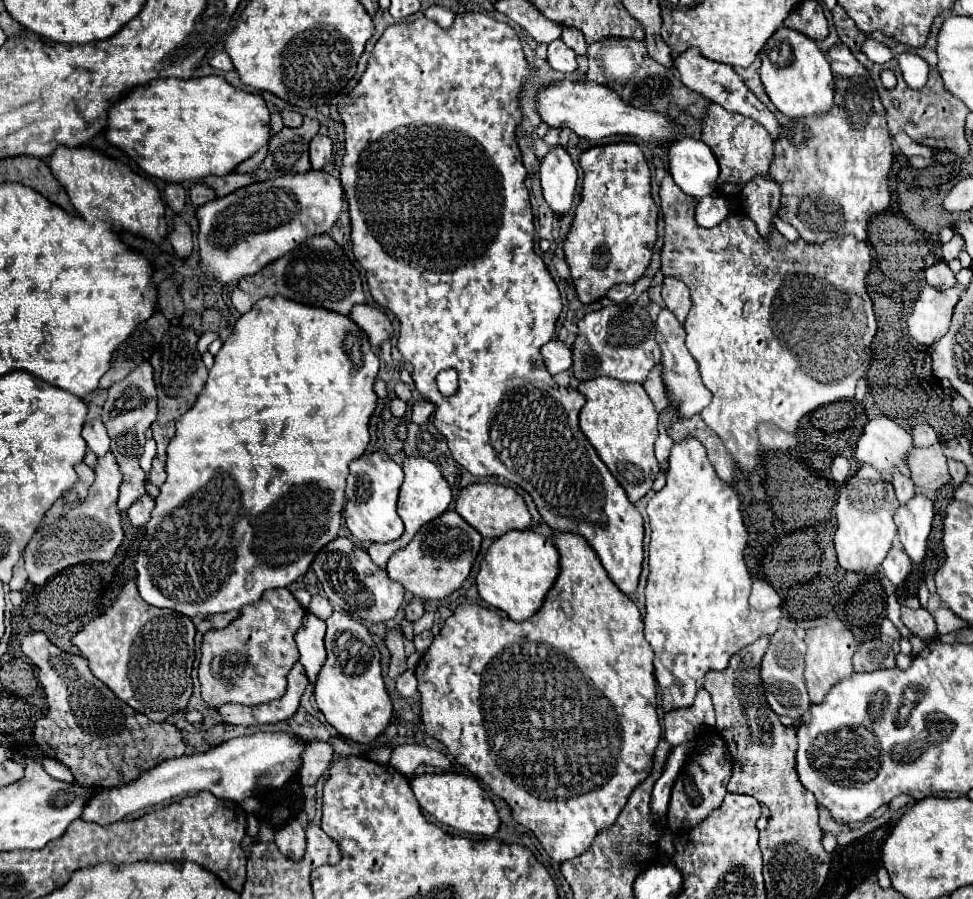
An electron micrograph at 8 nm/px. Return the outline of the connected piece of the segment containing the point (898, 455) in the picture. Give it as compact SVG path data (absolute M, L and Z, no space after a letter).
M875 416L863 426L863 434L859 436L857 442L855 457L863 464L869 464L877 470L893 470L895 464L905 464L905 454L913 448L911 434L901 428L897 422L893 422L887 416Z

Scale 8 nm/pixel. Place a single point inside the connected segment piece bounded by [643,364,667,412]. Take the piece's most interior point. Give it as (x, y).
(654, 386)

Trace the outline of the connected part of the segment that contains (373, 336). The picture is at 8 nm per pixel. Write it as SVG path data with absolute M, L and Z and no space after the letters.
M357 304L357 306L353 306L349 316L369 336L371 346L383 344L383 340L391 338L391 334L393 334L393 326L391 326L387 314L379 308L373 308L369 304Z

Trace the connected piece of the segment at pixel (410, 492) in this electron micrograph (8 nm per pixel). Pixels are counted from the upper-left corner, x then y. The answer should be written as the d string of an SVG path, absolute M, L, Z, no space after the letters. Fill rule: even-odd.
M409 456L403 462L403 472L405 472L405 482L403 482L401 492L399 492L397 512L405 520L405 534L399 540L393 542L372 543L367 549L373 562L380 568L385 568L390 556L396 550L404 548L419 532L421 526L425 526L433 518L439 518L443 512L447 512L449 506L451 506L451 500L453 500L453 494L451 494L451 488L447 484L447 480L443 478L443 474L439 472L439 468L433 462L429 462L421 456Z

